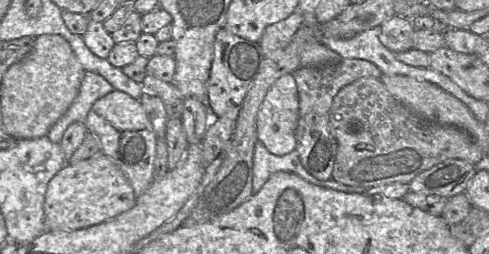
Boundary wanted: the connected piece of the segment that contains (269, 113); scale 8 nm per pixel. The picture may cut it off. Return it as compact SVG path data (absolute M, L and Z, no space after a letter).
M292 74L279 78L268 90L257 114L257 138L273 155L284 156L296 148L296 130L299 121L299 96Z

